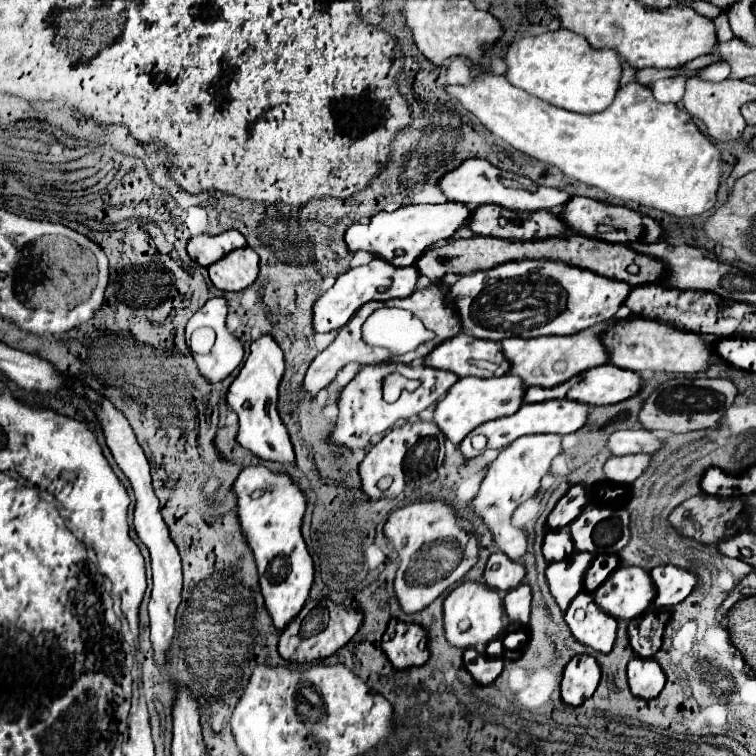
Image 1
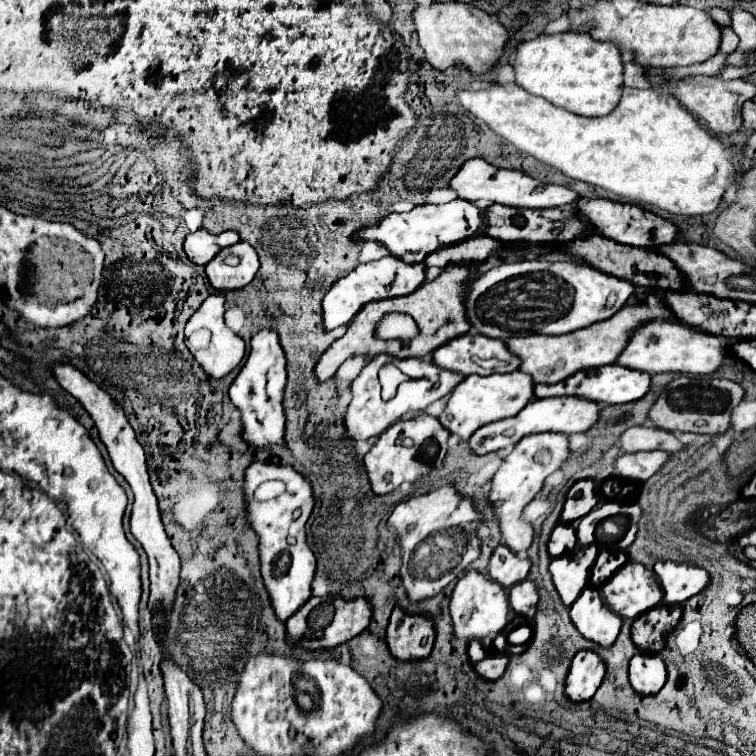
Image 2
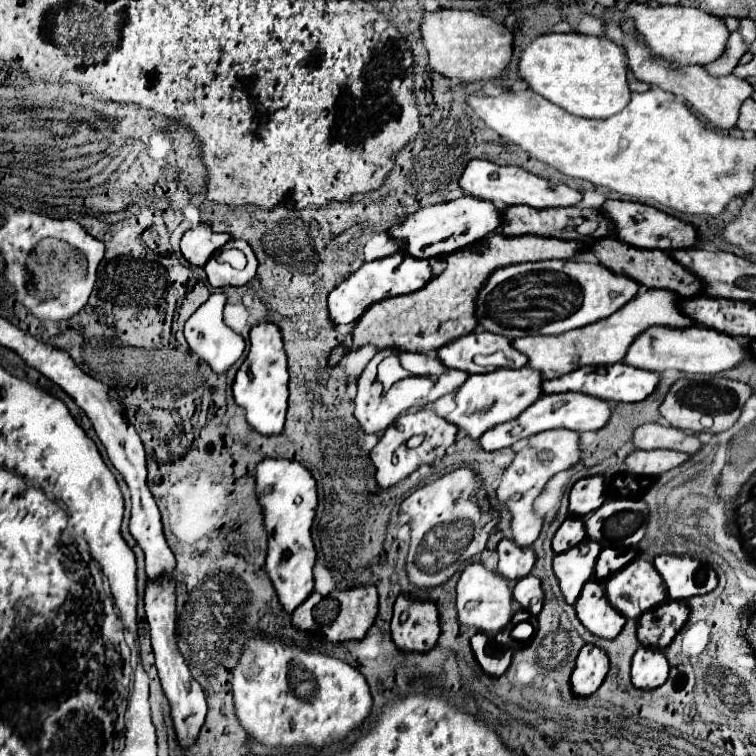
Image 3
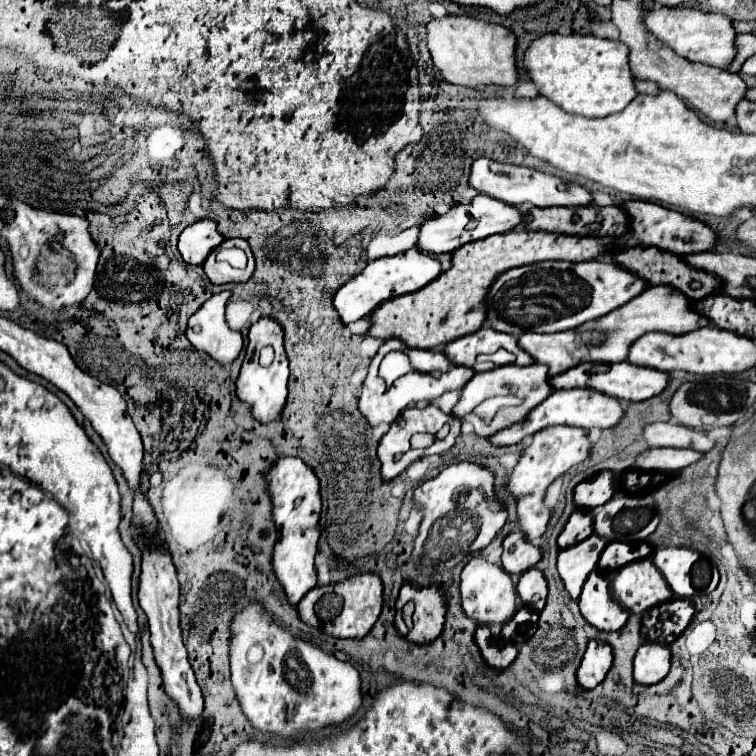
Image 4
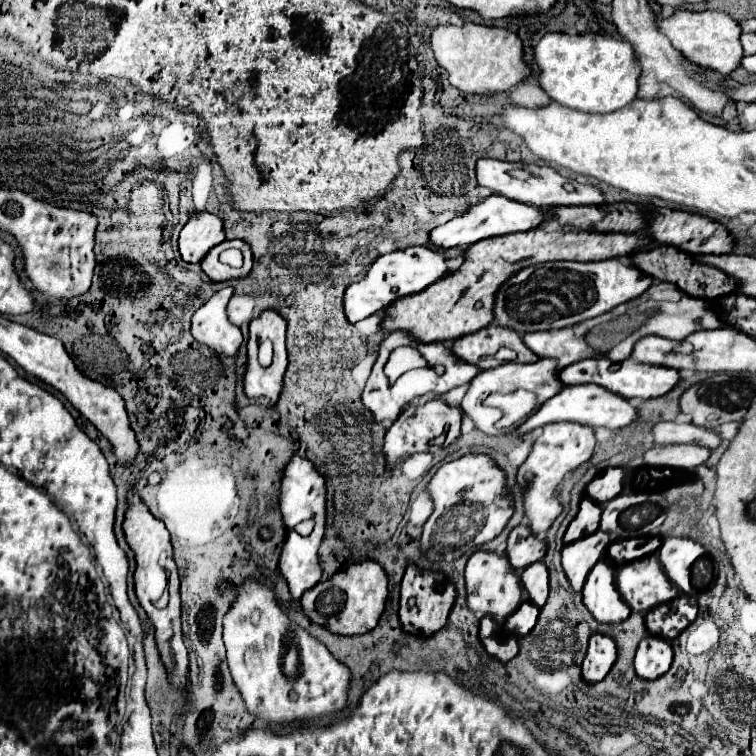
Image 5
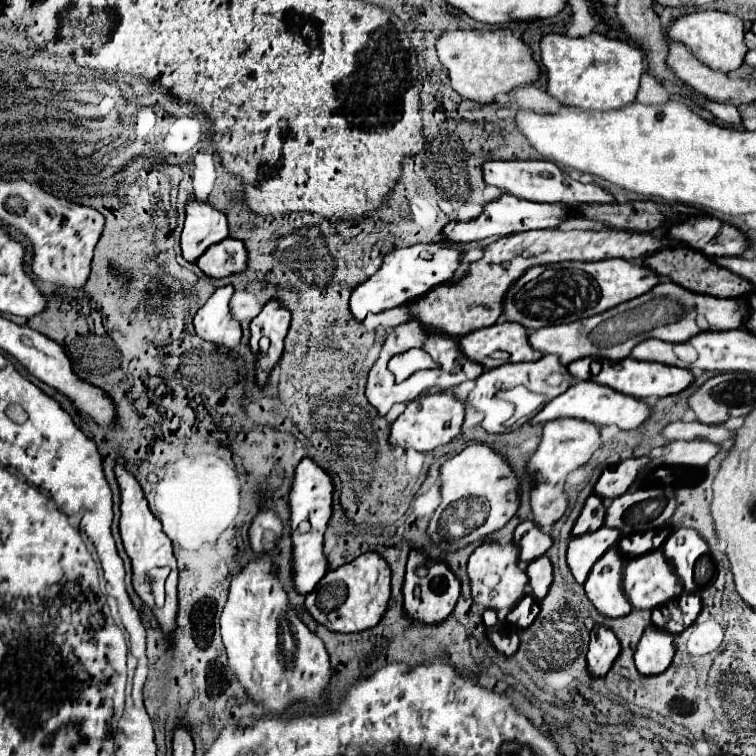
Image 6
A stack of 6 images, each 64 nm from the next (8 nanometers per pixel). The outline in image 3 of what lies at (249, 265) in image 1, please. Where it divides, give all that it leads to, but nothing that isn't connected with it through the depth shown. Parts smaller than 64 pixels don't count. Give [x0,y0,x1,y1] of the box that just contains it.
[204,240,258,288]

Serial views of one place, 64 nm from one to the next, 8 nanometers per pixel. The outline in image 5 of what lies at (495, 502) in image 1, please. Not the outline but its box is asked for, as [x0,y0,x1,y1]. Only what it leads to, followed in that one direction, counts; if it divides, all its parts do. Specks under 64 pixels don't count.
[516,422,594,534]

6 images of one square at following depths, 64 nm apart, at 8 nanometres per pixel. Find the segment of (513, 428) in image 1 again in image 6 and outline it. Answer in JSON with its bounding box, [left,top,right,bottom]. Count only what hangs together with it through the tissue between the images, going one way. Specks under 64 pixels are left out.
[530,380,650,430]

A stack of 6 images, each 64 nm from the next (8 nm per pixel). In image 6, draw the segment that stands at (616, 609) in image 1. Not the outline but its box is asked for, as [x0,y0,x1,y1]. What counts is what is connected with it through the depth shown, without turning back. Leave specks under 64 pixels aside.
[622,550,682,610]

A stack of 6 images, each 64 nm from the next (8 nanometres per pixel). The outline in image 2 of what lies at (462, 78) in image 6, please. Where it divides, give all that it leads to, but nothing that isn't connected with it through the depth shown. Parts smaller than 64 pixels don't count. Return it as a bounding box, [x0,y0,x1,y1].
[412,2,508,74]

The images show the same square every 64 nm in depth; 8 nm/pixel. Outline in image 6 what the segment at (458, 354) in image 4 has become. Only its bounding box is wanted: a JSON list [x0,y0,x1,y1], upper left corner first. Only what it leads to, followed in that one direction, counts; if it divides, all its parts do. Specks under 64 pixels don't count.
[458,324,542,368]

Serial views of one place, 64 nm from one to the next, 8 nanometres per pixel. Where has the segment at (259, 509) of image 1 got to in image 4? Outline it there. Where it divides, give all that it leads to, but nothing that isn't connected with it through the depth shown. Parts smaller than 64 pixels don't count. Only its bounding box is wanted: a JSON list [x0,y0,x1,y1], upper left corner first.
[264,456,320,606]

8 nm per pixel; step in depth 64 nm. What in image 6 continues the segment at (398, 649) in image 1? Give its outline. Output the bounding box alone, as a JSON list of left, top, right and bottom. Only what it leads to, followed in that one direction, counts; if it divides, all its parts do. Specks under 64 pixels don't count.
[402,552,460,626]

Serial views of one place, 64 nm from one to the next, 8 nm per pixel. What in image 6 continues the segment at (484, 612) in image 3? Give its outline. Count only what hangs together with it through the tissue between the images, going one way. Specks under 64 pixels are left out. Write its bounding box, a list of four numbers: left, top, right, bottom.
[468,542,528,612]

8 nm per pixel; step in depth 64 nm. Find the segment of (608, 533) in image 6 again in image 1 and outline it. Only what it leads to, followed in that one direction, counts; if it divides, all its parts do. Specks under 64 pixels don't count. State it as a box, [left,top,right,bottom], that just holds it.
[546,552,594,612]

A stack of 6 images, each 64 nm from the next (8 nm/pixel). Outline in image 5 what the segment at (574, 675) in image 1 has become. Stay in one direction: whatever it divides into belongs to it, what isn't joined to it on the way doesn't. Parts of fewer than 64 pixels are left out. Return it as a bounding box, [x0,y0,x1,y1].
[582,634,616,684]

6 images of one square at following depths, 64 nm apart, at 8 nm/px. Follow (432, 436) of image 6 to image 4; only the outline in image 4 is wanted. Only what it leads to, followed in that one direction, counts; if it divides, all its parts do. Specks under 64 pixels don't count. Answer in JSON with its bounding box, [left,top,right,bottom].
[378,404,460,482]

